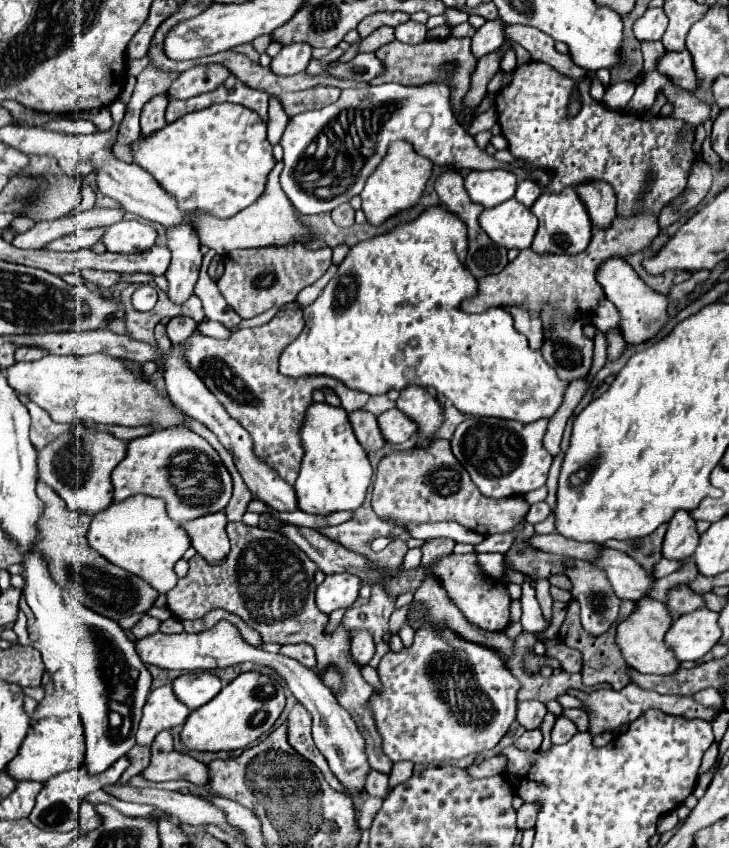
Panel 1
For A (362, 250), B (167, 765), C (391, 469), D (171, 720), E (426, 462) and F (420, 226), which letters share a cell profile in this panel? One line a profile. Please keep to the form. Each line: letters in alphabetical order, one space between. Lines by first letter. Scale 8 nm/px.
A F
B
C E
D

